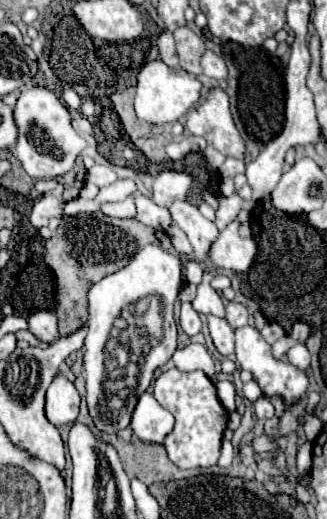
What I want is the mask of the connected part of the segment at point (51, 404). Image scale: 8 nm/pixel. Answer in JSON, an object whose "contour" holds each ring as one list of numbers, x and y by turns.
{"contour":[[58,374,46,392,46,418,54,426,72,424,78,416,78,406,80,406,78,390,68,378]]}

